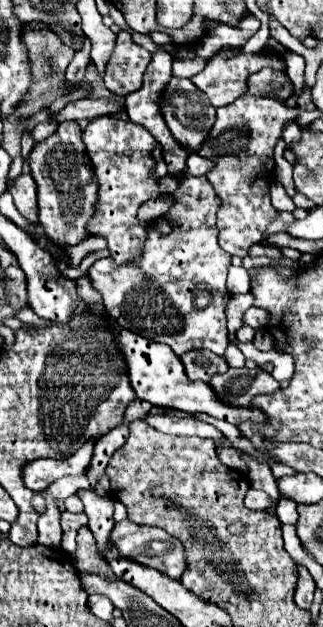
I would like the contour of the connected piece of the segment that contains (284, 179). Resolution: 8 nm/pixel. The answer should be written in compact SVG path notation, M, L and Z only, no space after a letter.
M280 138L274 149L275 178L283 185L288 196L292 198L294 192L296 192L293 180L293 165L283 158L285 150L284 141Z

